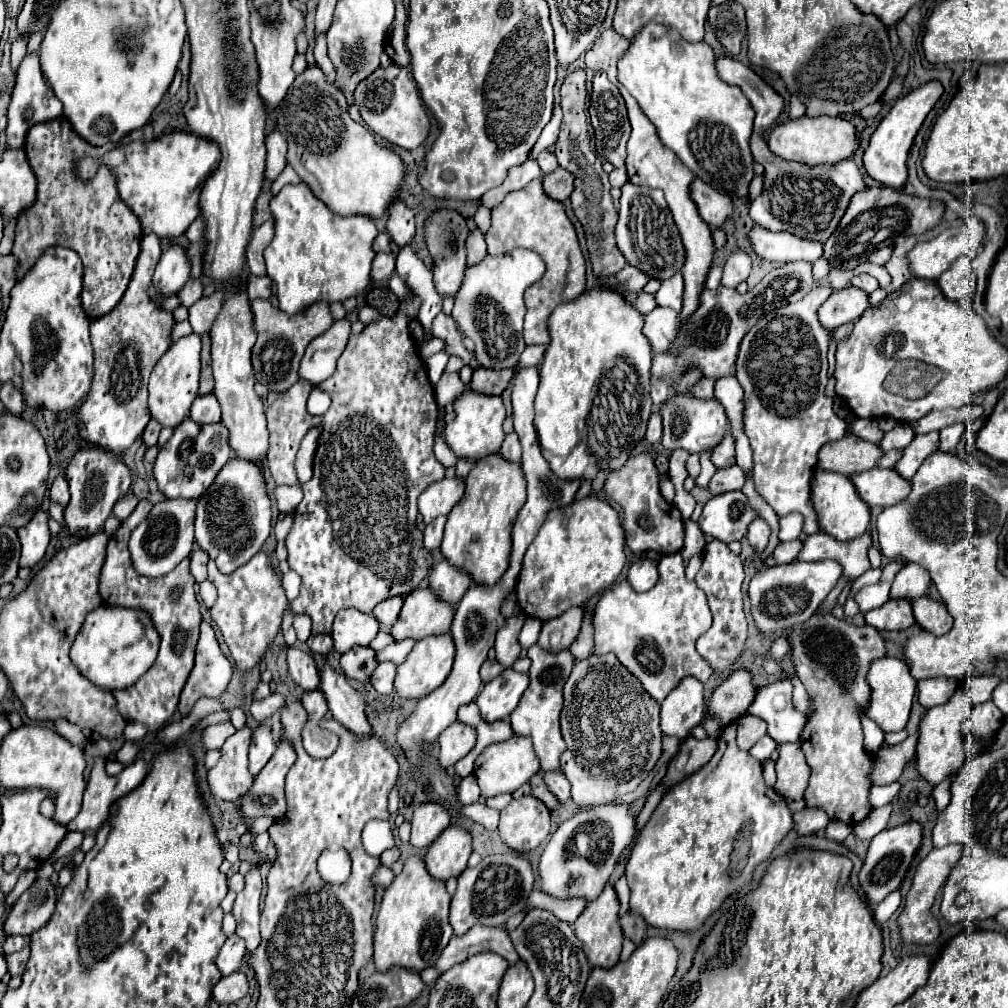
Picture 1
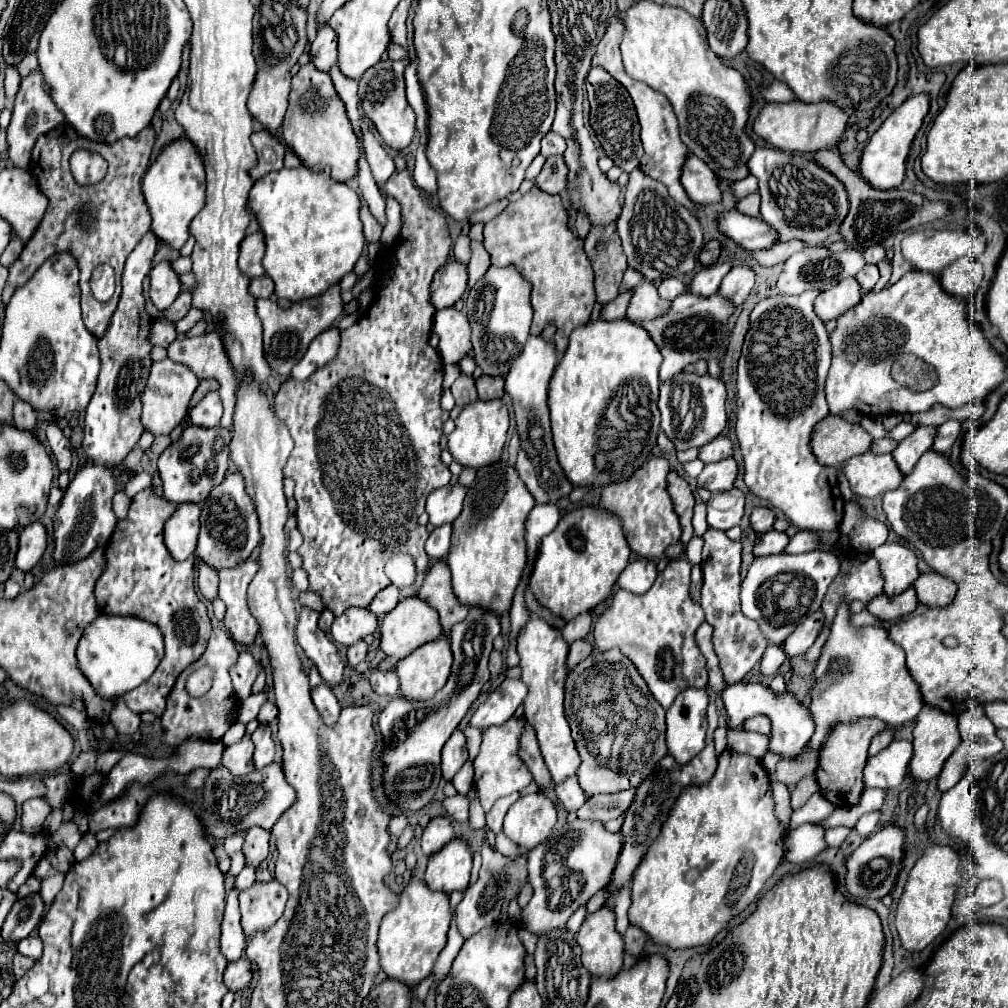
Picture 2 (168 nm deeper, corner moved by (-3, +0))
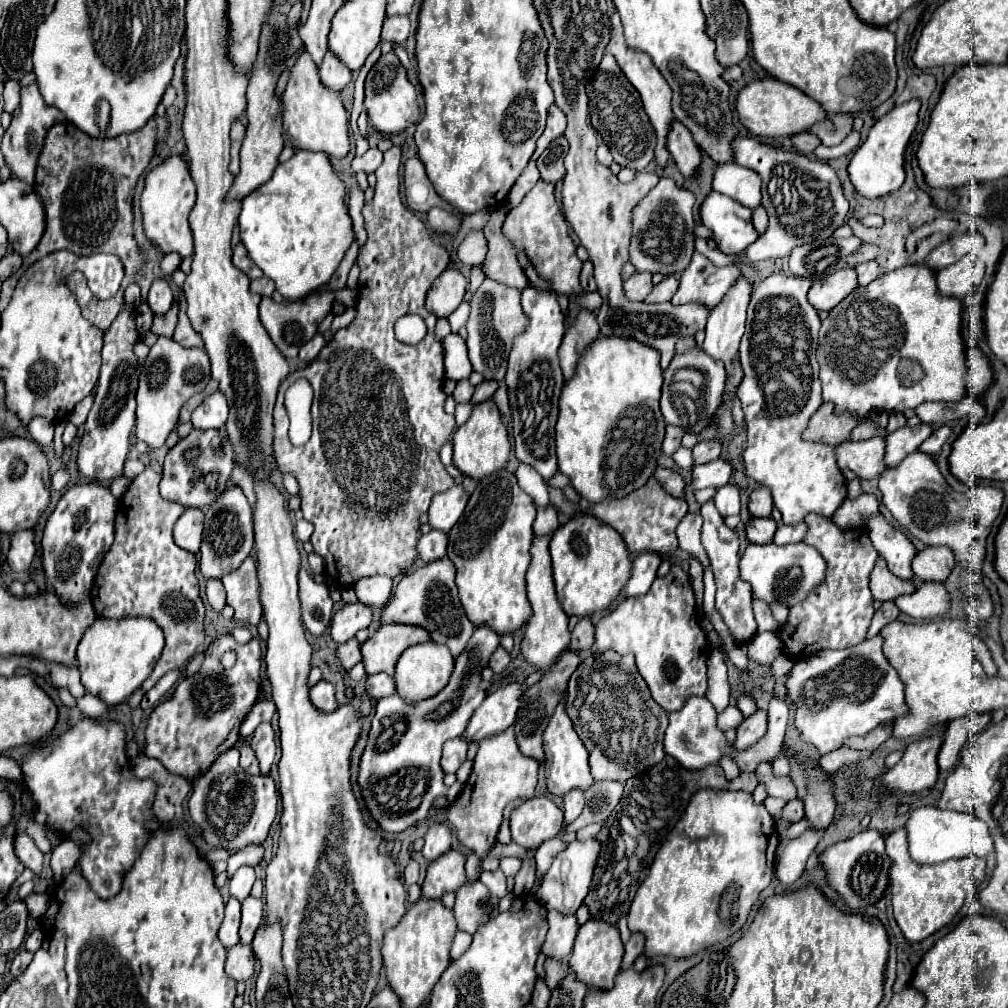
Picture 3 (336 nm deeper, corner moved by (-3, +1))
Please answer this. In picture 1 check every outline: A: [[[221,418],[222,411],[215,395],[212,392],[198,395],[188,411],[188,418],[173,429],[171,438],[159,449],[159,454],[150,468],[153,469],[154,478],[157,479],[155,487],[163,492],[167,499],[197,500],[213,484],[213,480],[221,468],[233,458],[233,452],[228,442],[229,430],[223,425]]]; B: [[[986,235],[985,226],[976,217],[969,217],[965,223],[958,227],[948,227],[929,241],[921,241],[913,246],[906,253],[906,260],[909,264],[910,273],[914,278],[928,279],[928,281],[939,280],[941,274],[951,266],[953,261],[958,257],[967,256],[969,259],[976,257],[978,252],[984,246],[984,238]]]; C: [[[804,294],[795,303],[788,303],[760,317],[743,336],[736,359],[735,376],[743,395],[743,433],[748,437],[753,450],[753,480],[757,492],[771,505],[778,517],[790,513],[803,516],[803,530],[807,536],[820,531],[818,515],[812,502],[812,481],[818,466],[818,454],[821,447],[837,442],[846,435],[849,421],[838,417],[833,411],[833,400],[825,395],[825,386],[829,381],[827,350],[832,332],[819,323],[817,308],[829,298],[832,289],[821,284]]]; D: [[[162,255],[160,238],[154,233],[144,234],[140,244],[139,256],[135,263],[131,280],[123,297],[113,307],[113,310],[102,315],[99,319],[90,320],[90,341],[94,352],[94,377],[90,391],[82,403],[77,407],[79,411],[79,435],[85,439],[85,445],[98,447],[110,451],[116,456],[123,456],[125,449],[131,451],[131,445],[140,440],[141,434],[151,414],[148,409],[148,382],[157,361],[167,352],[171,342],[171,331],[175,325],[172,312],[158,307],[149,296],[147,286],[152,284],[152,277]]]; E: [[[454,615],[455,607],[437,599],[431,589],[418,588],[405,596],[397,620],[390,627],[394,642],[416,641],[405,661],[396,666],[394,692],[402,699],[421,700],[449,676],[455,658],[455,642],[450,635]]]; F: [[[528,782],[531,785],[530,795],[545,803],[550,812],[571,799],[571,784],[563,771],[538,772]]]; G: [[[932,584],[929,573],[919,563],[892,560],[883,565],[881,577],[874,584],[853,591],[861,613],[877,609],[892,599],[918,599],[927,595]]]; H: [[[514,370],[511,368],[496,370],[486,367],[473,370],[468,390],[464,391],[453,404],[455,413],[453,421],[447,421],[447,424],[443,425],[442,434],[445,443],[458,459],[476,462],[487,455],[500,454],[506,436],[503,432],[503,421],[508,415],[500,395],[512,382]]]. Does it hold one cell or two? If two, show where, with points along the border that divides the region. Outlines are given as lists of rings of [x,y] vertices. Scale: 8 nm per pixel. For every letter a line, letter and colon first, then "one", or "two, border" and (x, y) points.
A: two, border (188, 418), (190, 417), (202, 423), (220, 422)
B: one
C: one
D: one
E: two, border (449, 632), (424, 636), (416, 641)
F: two, border (542, 773), (542, 779), (546, 787), (560, 802)
G: two, border (906, 562), (892, 580), (889, 589), (891, 596)
H: two, border (468, 388), (483, 394), (499, 396)

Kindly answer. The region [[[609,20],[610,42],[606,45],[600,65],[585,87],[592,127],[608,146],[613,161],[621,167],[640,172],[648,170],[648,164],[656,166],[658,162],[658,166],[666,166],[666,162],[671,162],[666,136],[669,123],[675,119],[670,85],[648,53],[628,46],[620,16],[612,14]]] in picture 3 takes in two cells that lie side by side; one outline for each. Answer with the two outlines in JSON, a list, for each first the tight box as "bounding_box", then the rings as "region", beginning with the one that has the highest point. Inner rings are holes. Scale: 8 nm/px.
[{"bounding_box":[605,13,675,166],"region":[[[617,13],[612,14],[609,20],[611,23],[611,38],[610,42],[606,45],[605,53],[614,56],[615,60],[619,62],[620,69],[623,70],[626,78],[638,90],[644,105],[644,111],[650,117],[650,123],[652,123],[652,127],[657,135],[653,158],[654,164],[656,166],[658,162],[658,166],[666,166],[666,162],[669,162],[669,164],[671,162],[671,154],[666,148],[666,136],[668,136],[669,123],[672,123],[672,119],[675,119],[671,108],[672,92],[670,85],[666,82],[664,76],[660,74],[648,53],[628,46],[624,37],[620,16]]]},{"bounding_box":[585,53,657,172],"region":[[[604,53],[595,74],[587,81],[585,92],[592,127],[597,130],[600,140],[608,146],[613,161],[637,172],[648,170],[648,164],[654,164],[657,135],[650,123],[650,117],[644,111],[638,90],[626,78],[612,54]]]}]

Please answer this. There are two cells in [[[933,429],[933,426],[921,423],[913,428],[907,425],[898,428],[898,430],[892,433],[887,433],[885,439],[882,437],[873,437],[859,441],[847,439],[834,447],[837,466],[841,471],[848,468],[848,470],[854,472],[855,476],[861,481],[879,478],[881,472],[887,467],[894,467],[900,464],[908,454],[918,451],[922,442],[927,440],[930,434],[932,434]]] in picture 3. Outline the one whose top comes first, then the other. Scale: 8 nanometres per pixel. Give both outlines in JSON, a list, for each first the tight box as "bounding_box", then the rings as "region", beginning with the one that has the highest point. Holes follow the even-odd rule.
[{"bounding_box":[883,423,934,467],"region":[[[921,423],[910,428],[905,425],[898,430],[887,433],[885,437],[885,454],[883,456],[885,466],[894,467],[918,448],[932,434],[934,427]]]},{"bounding_box":[834,437,887,480],"region":[[[873,437],[866,440],[847,439],[834,447],[837,466],[843,471],[845,468],[855,473],[863,480],[879,478],[887,466],[883,456],[885,454],[885,439]]]}]

